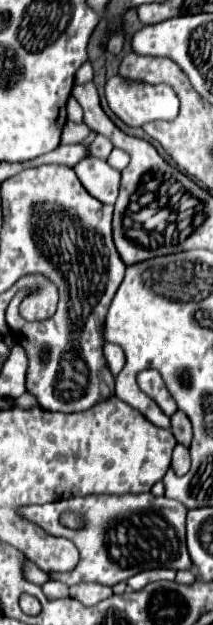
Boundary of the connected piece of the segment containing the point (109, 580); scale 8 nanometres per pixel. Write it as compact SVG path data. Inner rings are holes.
M153 493L139 495L83 495L45 505L31 505L19 509L23 517L37 523L51 535L71 539L79 547L81 561L71 573L51 573L51 579L59 579L67 585L79 581L93 581L101 585L115 585L127 581L135 573L147 569L191 569L191 557L185 543L185 515L187 507L167 497L155 497ZM65 509L73 509L85 515L85 529L71 531L59 523L59 515Z

